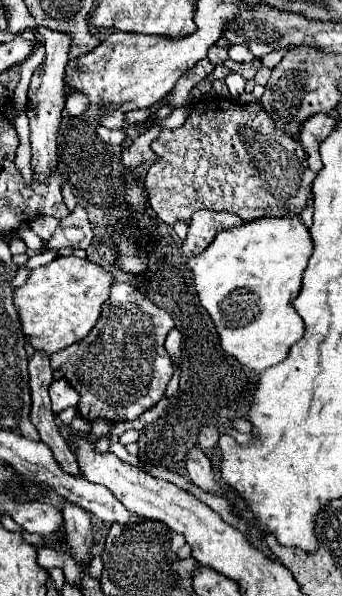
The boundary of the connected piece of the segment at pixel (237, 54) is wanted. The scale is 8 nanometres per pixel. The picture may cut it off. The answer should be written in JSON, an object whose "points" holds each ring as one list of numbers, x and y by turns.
{"points":[[232,45,228,49,228,55,232,61,238,61,238,63,252,63,254,61,254,53,250,51,248,45]]}

